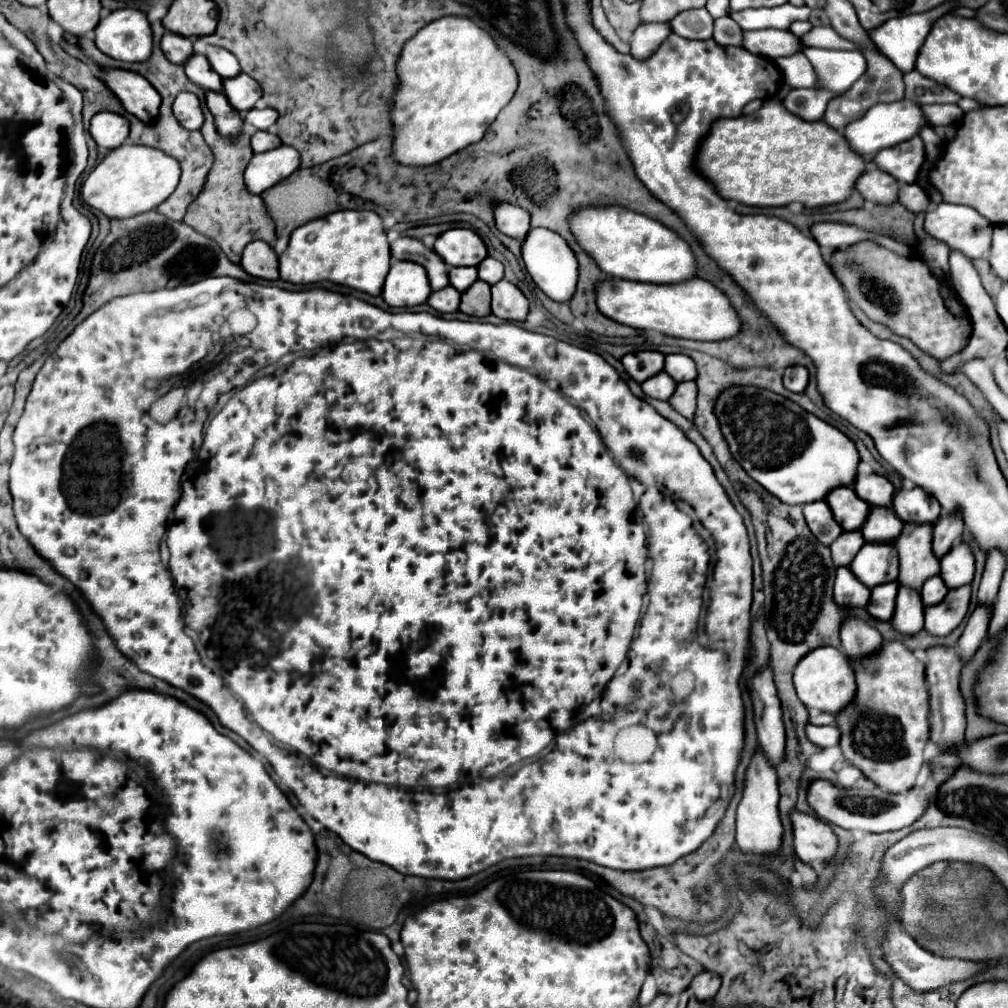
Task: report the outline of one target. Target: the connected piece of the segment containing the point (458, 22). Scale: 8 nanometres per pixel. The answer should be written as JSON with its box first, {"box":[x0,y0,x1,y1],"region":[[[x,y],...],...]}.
{"box":[392,15,518,165],"region":[[[448,15],[420,29],[402,49],[402,57],[398,61],[398,77],[400,89],[394,95],[392,109],[392,121],[398,127],[394,159],[404,165],[432,165],[450,157],[454,151],[480,141],[518,89],[516,67],[508,55],[496,45],[486,29],[478,27],[464,15]]]}

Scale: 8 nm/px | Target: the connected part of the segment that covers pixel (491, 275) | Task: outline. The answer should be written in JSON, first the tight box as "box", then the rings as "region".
{"box":[478,257,504,285],"region":[[[486,257],[480,265],[478,265],[478,279],[486,281],[488,285],[494,285],[498,281],[504,279],[504,265],[492,257]]]}

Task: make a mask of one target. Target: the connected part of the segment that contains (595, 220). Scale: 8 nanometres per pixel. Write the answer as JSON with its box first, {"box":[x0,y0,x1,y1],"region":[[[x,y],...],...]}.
{"box":[570,207,698,283],"region":[[[586,207],[570,215],[570,229],[582,249],[596,259],[598,267],[616,279],[644,283],[682,283],[698,273],[698,261],[690,245],[672,229],[652,217],[622,207]]]}

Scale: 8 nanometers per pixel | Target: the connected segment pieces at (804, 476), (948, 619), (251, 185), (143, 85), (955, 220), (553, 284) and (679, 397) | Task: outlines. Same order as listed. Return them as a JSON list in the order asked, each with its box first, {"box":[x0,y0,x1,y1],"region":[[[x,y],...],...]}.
[{"box":[716,387,860,505],"region":[[[730,387],[716,401],[716,415],[734,459],[754,481],[788,505],[820,501],[828,491],[852,487],[856,481],[860,457],[854,443],[782,395],[758,387]]]},{"box":[924,587,970,637],"region":[[[958,587],[956,591],[948,591],[948,595],[936,607],[928,607],[924,611],[924,629],[930,635],[946,637],[950,635],[964,619],[970,603],[970,587]]]},{"box":[244,145,300,195],"region":[[[282,145],[268,153],[256,153],[246,167],[244,181],[250,193],[260,195],[276,183],[290,177],[298,167],[300,153],[288,145]]]},{"box":[100,69,160,125],"region":[[[102,69],[100,79],[122,101],[128,113],[136,115],[146,125],[156,123],[160,115],[160,95],[148,79],[120,69]]]},{"box":[924,203,992,259],"region":[[[954,203],[936,205],[934,209],[926,211],[924,229],[932,237],[944,241],[950,249],[960,251],[970,259],[982,257],[982,253],[986,253],[992,243],[992,223],[986,217],[982,217],[980,213],[976,213],[972,207],[966,207],[966,205],[954,205]]]},{"box":[522,229,578,303],"region":[[[530,229],[526,241],[522,243],[522,259],[526,271],[534,279],[534,283],[556,303],[568,303],[576,293],[578,283],[578,261],[568,247],[566,239],[550,229]]]},{"box":[670,381,698,419],"region":[[[684,381],[676,387],[672,399],[670,399],[670,405],[680,413],[684,415],[686,419],[694,419],[696,415],[696,395],[698,395],[698,387],[694,381]]]}]

